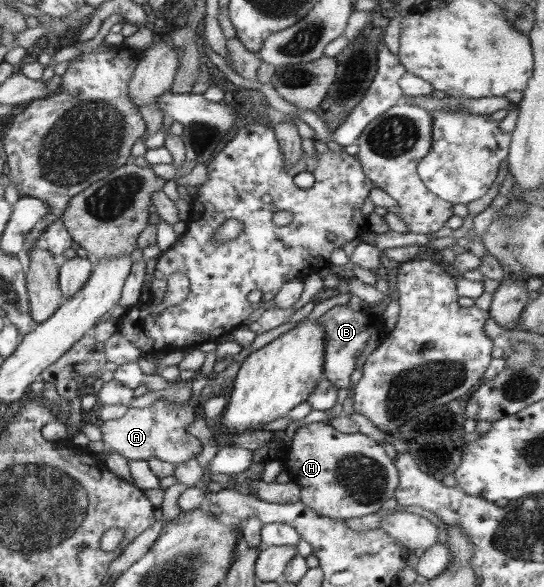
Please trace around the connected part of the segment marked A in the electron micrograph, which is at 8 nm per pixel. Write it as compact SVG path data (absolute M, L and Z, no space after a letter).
M159 398L147 408L128 409L118 420L103 421L99 428L103 435L102 442L121 456L125 456L127 460L149 460L155 457L177 465L196 458L202 451L199 439L187 433L187 427L193 421L195 421L194 402L176 404L165 398Z

